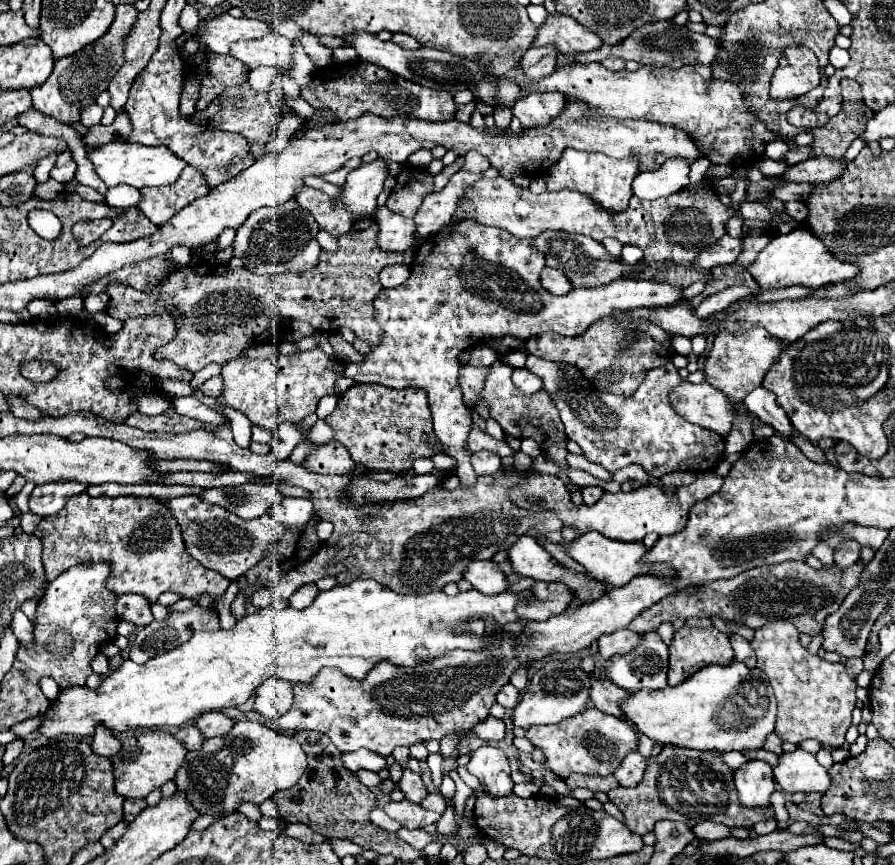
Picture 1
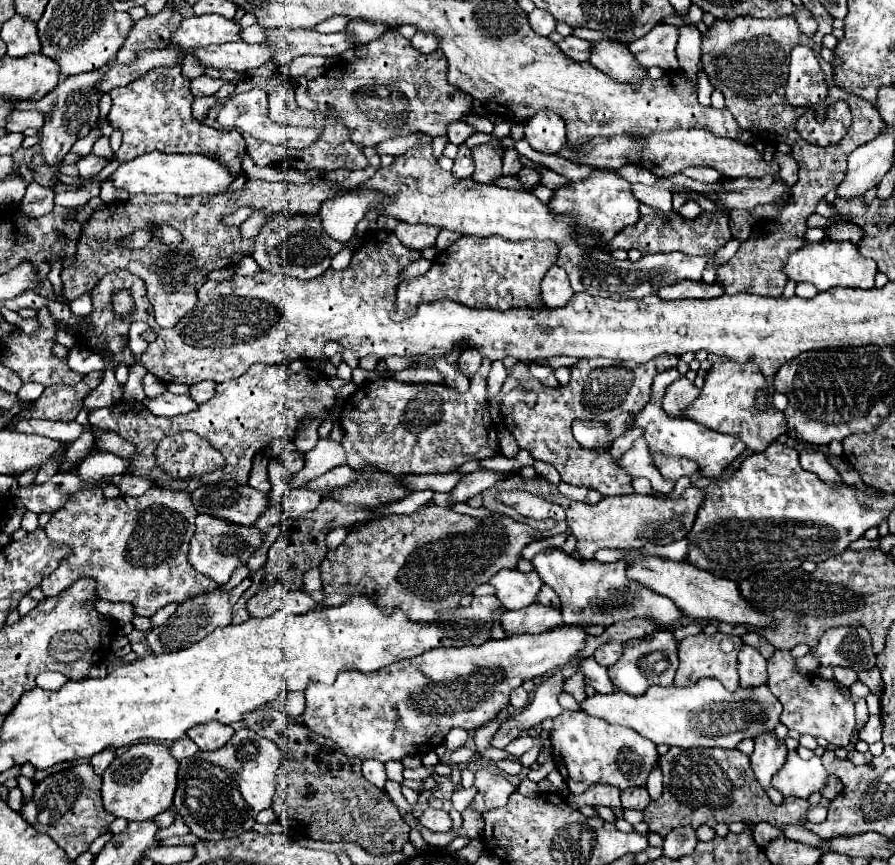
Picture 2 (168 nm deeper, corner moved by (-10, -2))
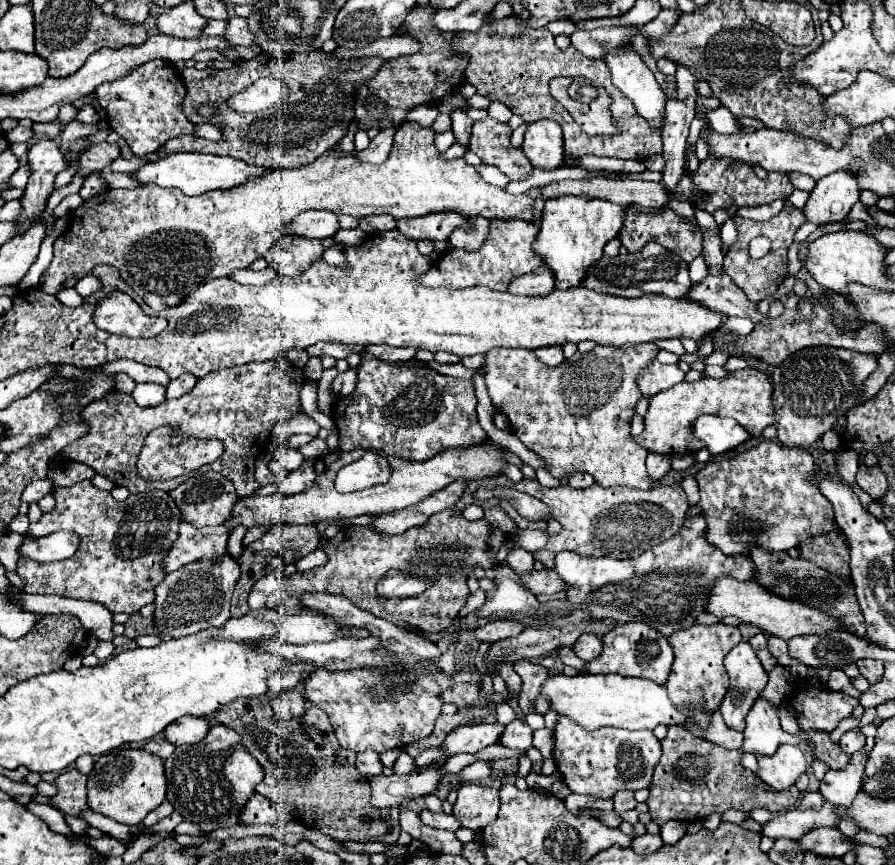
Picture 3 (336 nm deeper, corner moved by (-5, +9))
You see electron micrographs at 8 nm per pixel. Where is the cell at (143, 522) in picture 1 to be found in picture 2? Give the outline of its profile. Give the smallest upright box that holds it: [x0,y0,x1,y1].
[39,488,217,618]

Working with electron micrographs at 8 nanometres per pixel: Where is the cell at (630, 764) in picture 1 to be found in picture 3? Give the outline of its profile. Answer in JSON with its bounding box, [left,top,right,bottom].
[614,791,636,813]

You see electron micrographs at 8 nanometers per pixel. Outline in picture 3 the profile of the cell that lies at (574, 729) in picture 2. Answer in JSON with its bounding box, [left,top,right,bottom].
[554,715,660,797]

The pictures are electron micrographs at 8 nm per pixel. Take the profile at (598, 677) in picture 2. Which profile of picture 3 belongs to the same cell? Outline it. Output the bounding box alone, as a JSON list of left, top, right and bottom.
[558,649,588,673]

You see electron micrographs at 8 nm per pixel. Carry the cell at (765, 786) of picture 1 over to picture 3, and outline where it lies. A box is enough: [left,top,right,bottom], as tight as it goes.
[742,699,802,755]

